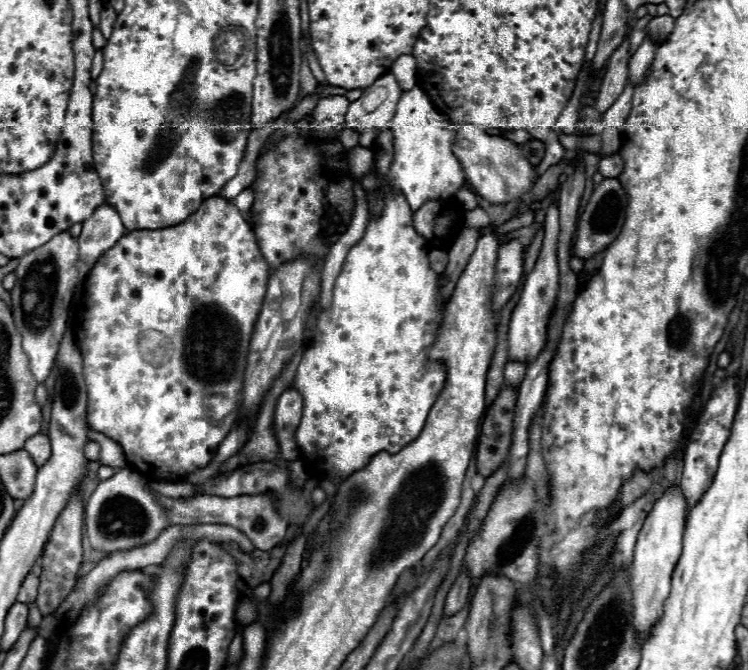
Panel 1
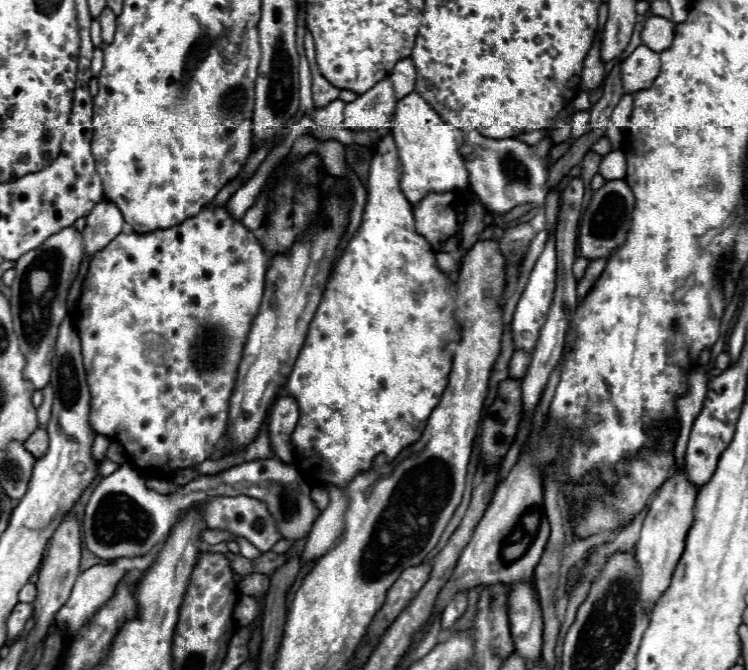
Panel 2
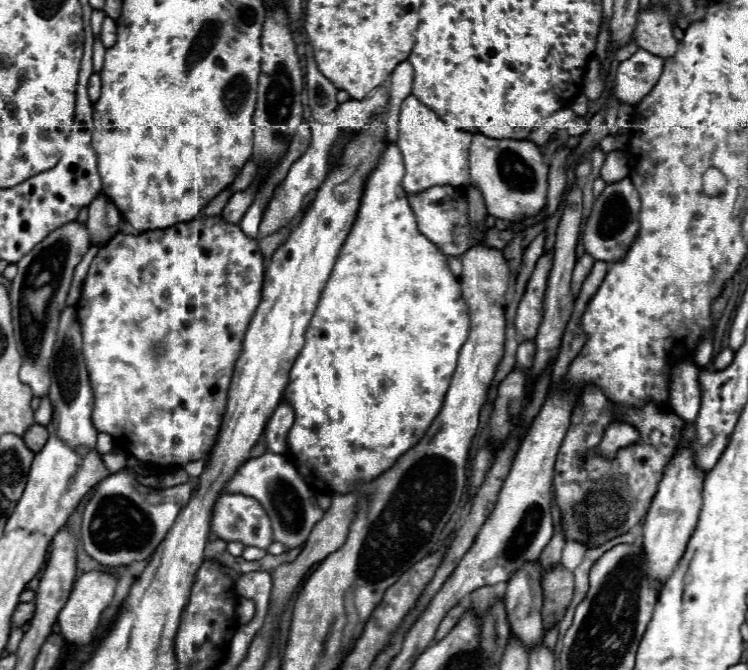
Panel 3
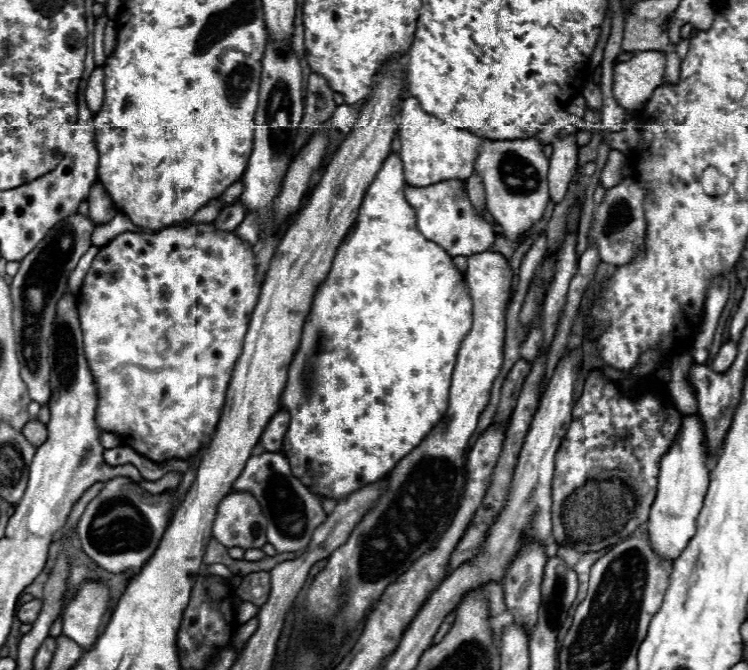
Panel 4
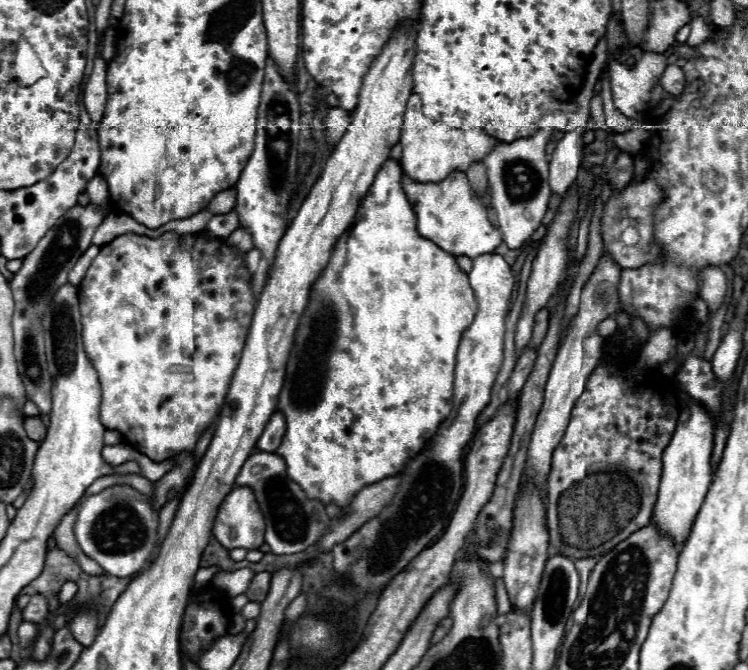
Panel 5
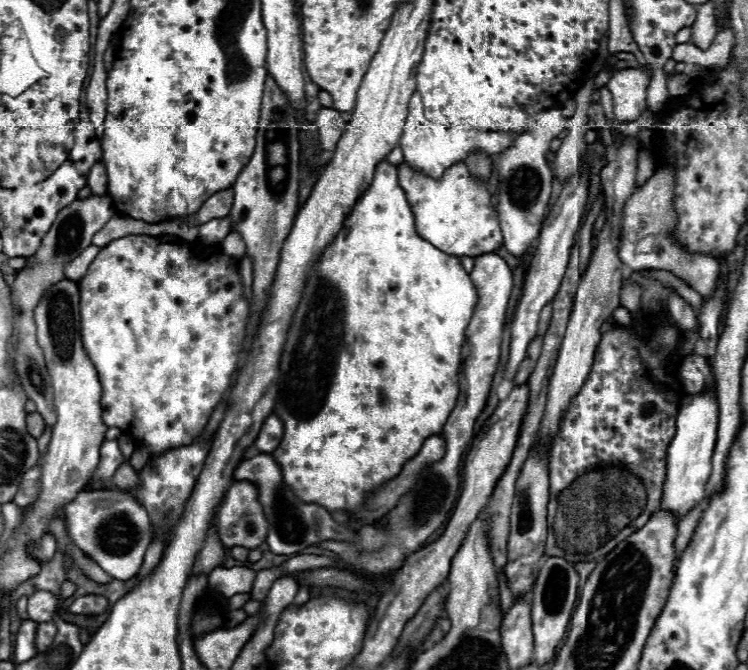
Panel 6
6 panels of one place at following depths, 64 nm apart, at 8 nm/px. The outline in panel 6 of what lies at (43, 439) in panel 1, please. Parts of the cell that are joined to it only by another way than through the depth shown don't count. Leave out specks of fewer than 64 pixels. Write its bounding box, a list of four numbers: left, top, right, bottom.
[26,412,46,438]

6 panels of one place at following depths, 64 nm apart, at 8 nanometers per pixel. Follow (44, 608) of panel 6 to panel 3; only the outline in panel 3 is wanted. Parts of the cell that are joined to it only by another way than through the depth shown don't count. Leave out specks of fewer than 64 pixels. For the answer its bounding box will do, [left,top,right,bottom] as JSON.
[12,602,36,628]

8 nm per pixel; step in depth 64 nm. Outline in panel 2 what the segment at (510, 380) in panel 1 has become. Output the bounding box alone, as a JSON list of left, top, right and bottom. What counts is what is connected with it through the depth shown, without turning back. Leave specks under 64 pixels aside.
[508,352,532,380]

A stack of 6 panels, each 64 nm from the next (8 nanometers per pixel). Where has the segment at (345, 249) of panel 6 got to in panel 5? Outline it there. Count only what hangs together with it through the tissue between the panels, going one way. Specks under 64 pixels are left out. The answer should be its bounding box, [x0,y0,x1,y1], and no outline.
[276,158,476,506]

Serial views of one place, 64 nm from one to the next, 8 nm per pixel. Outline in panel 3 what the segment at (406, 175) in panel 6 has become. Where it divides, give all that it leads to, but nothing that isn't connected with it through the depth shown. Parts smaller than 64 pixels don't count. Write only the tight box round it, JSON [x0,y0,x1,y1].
[408,186,482,256]

